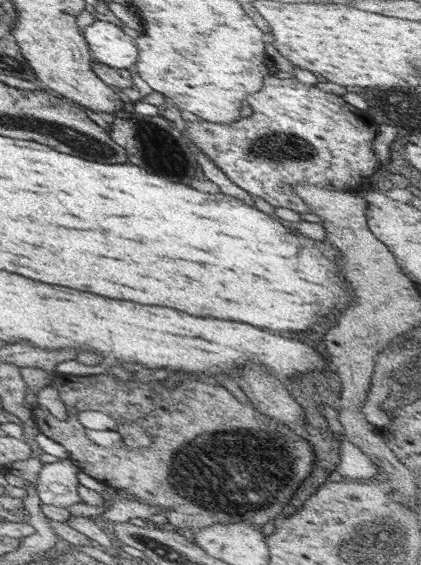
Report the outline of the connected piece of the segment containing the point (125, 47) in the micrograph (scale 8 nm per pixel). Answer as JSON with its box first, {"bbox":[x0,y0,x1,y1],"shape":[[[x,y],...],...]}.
{"bbox":[82,19,139,69],"shape":[[[96,19],[91,26],[82,29],[82,35],[89,44],[94,62],[129,69],[138,61],[139,50],[133,37],[113,23]]]}

